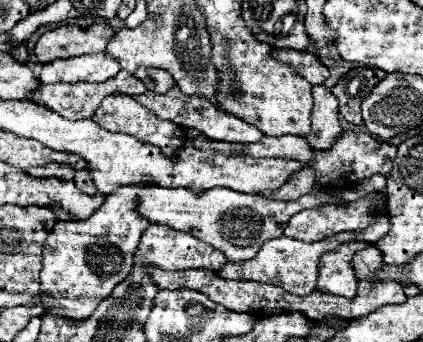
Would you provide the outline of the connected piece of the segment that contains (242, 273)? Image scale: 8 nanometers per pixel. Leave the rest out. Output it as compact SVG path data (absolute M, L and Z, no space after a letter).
M378 214L376 222L372 226L368 226L362 232L344 232L344 234L334 234L330 238L318 240L318 242L300 242L288 236L280 236L274 238L272 242L264 242L264 246L260 248L260 252L256 254L256 258L252 260L244 260L244 262L226 262L224 268L218 270L220 278L226 280L254 280L254 282L266 282L272 286L282 286L286 292L296 294L296 296L306 296L312 294L316 288L316 280L318 280L318 260L324 252L336 250L340 244L350 242L350 240L366 240L370 244L378 242L386 232L388 232L390 220L386 214Z

